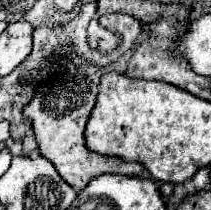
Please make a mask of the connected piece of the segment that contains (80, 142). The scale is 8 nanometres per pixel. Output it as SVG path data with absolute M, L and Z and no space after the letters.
M66 61L64 73L58 81L42 85L32 101L24 107L24 115L32 121L34 135L38 139L38 147L42 157L54 163L60 177L74 187L74 191L82 191L88 181L102 173L120 173L128 177L140 177L144 173L142 163L130 163L120 157L106 157L100 153L92 153L84 143L84 123L90 117L90 111L96 103L96 95L90 91L86 77L80 73L80 67Z

